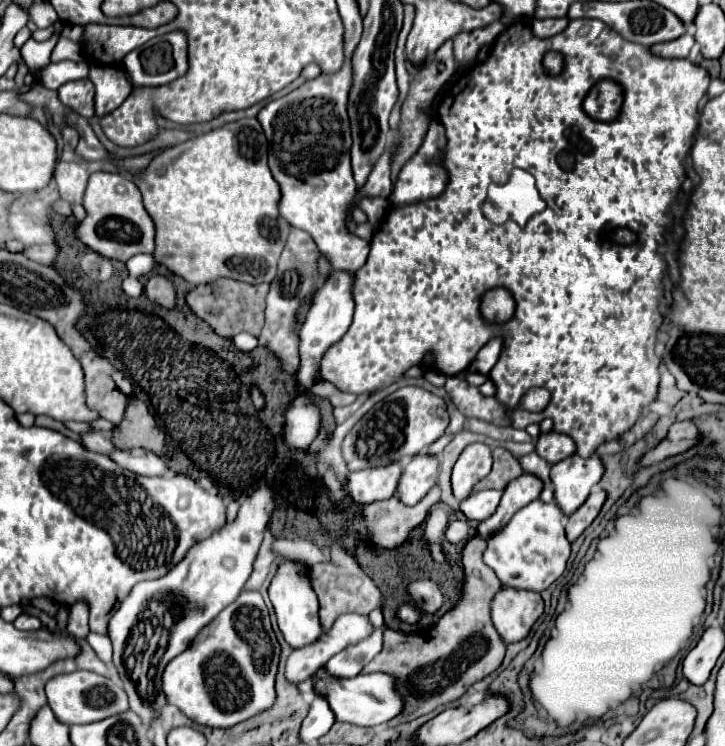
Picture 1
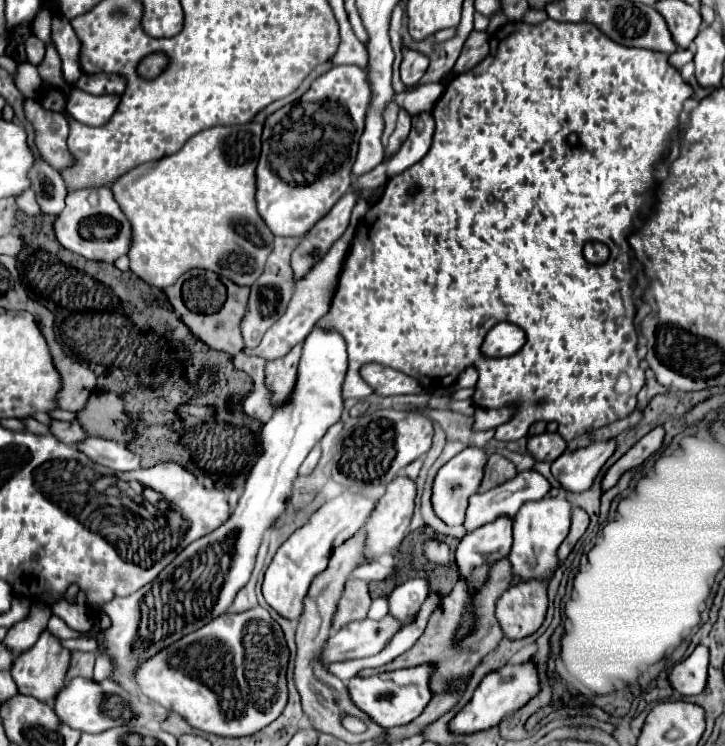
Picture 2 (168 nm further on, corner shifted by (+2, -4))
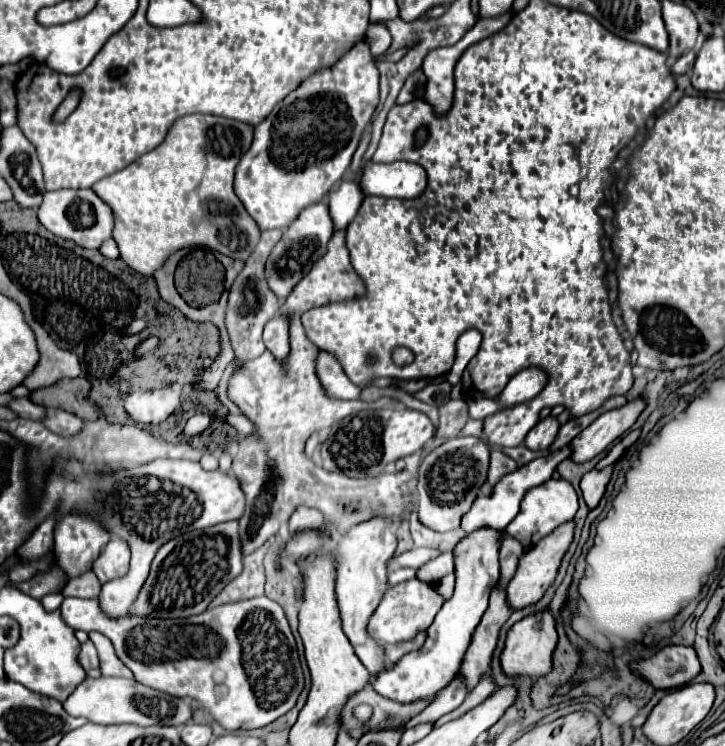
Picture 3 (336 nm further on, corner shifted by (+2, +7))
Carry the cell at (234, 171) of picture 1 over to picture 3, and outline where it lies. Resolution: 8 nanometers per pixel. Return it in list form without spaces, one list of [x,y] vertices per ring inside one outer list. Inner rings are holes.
[[[190,114],[174,122],[166,140],[158,148],[94,184],[92,188],[102,200],[106,200],[106,204],[110,204],[114,212],[114,240],[120,248],[120,258],[144,276],[152,276],[166,264],[168,256],[186,246],[206,246],[222,252],[224,256],[246,262],[252,256],[256,244],[260,242],[262,232],[234,192],[234,172],[240,158],[248,152],[252,140],[252,124],[222,116]]]

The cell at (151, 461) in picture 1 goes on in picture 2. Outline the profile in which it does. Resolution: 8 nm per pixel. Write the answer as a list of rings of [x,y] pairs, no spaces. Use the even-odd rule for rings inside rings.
[[[86,435],[86,439],[76,445],[76,449],[82,451],[90,461],[110,467],[114,471],[132,471],[140,467],[140,457],[136,453],[128,451],[124,445],[100,437]]]

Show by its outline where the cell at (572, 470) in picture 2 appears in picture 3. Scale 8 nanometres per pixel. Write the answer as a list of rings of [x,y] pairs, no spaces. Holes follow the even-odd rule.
[[[634,400],[618,410],[610,410],[602,414],[598,420],[594,420],[594,424],[584,428],[582,434],[578,434],[570,442],[570,450],[572,450],[570,460],[574,464],[584,464],[594,456],[602,454],[636,422],[642,410],[644,410],[644,402]]]

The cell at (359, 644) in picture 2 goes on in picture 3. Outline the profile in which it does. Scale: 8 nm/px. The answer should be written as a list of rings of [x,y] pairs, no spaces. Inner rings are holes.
[[[406,580],[386,590],[382,602],[378,604],[378,608],[368,620],[368,628],[366,628],[368,636],[372,636],[372,640],[376,640],[378,644],[396,644],[402,640],[410,640],[432,624],[442,604],[444,604],[442,596],[438,596],[430,584],[418,580]]]

